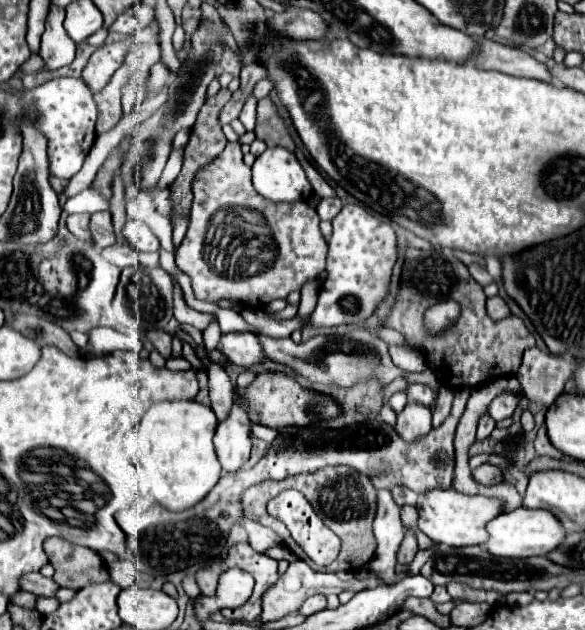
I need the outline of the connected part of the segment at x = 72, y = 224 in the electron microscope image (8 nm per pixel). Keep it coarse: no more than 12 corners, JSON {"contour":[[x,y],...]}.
{"contour":[[70,214],[68,230],[84,242],[92,242],[90,214]]}

